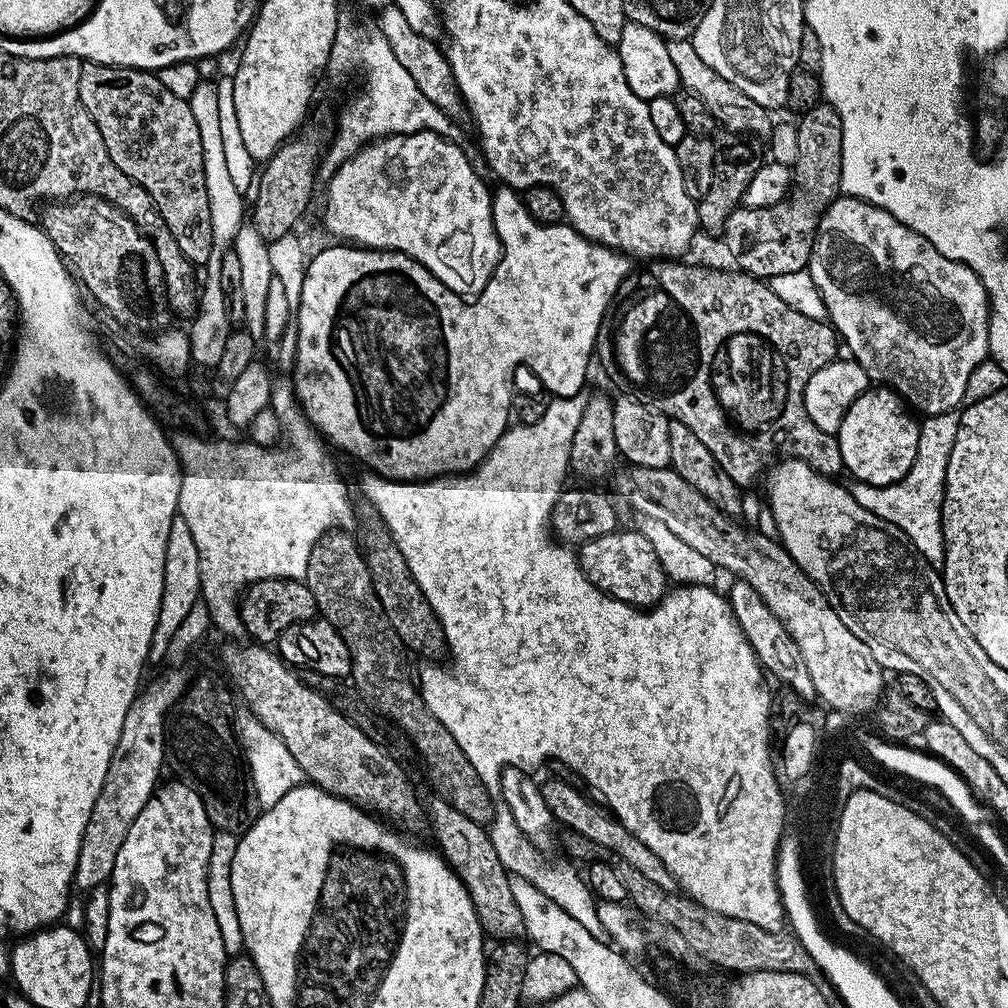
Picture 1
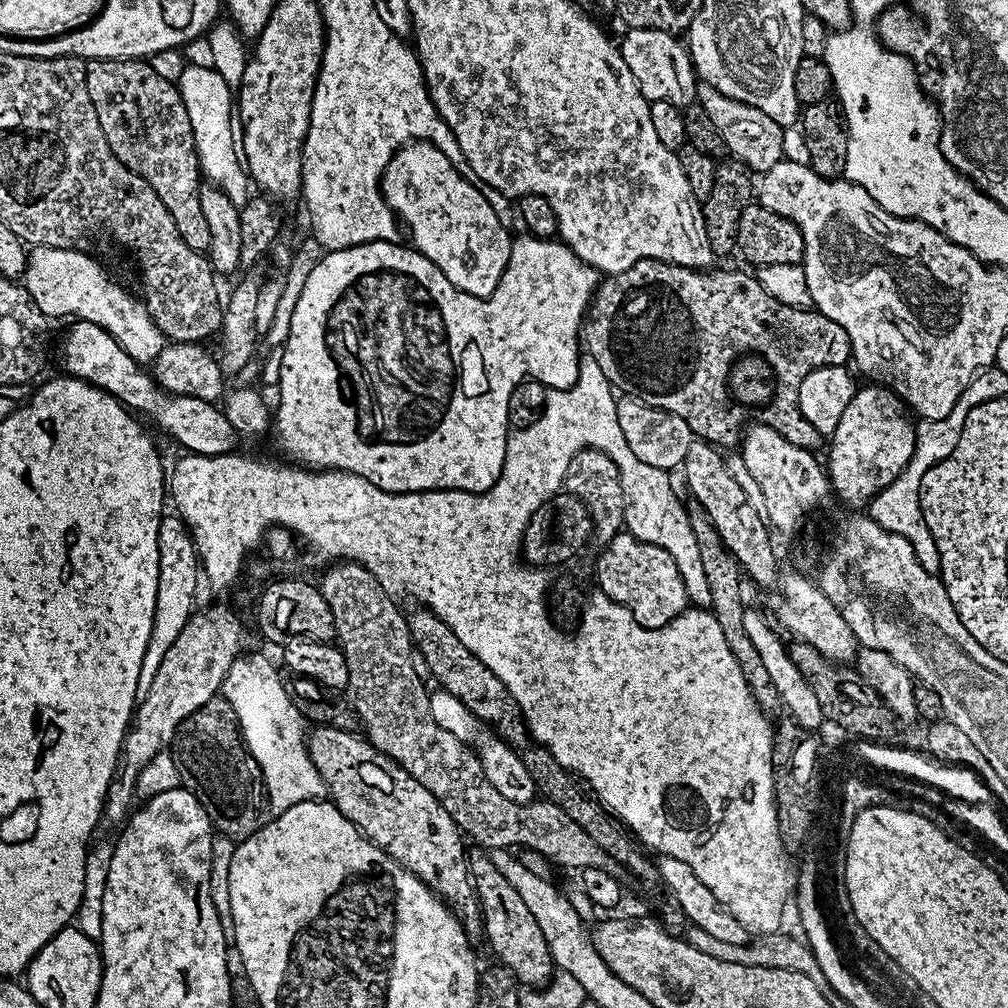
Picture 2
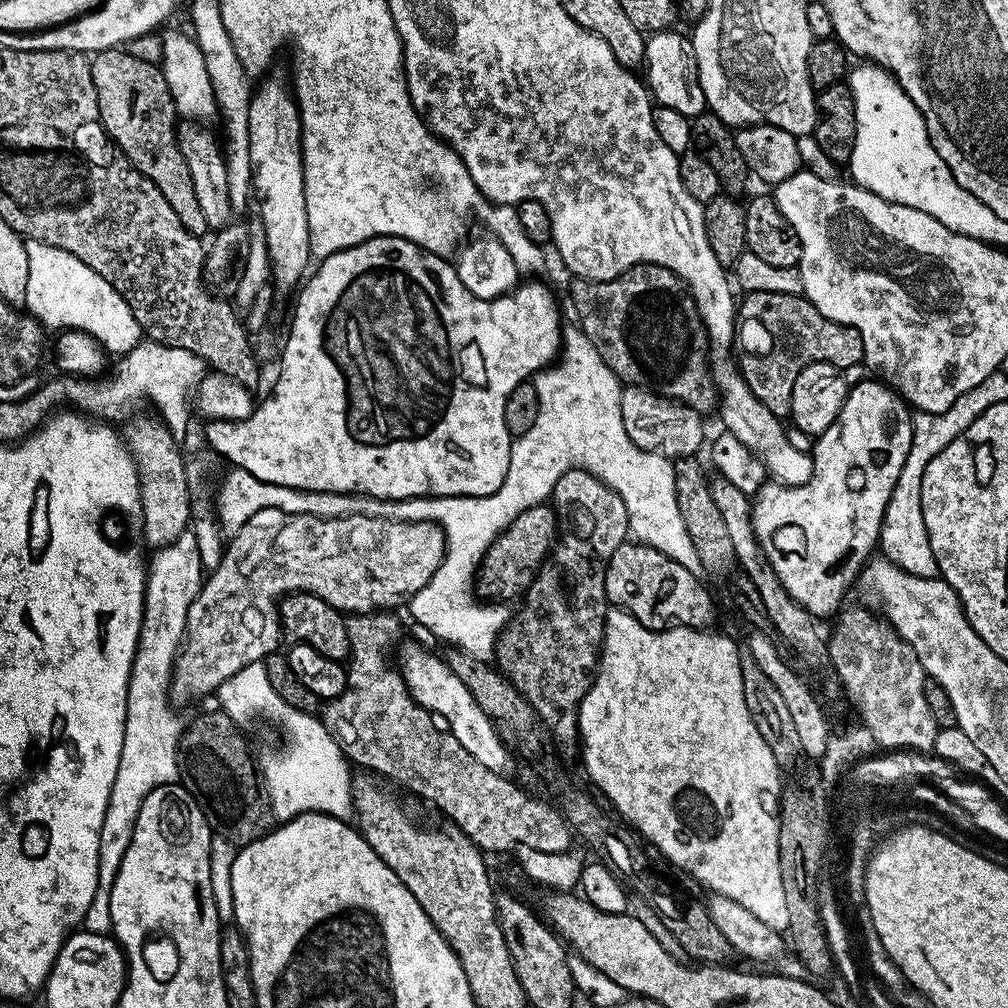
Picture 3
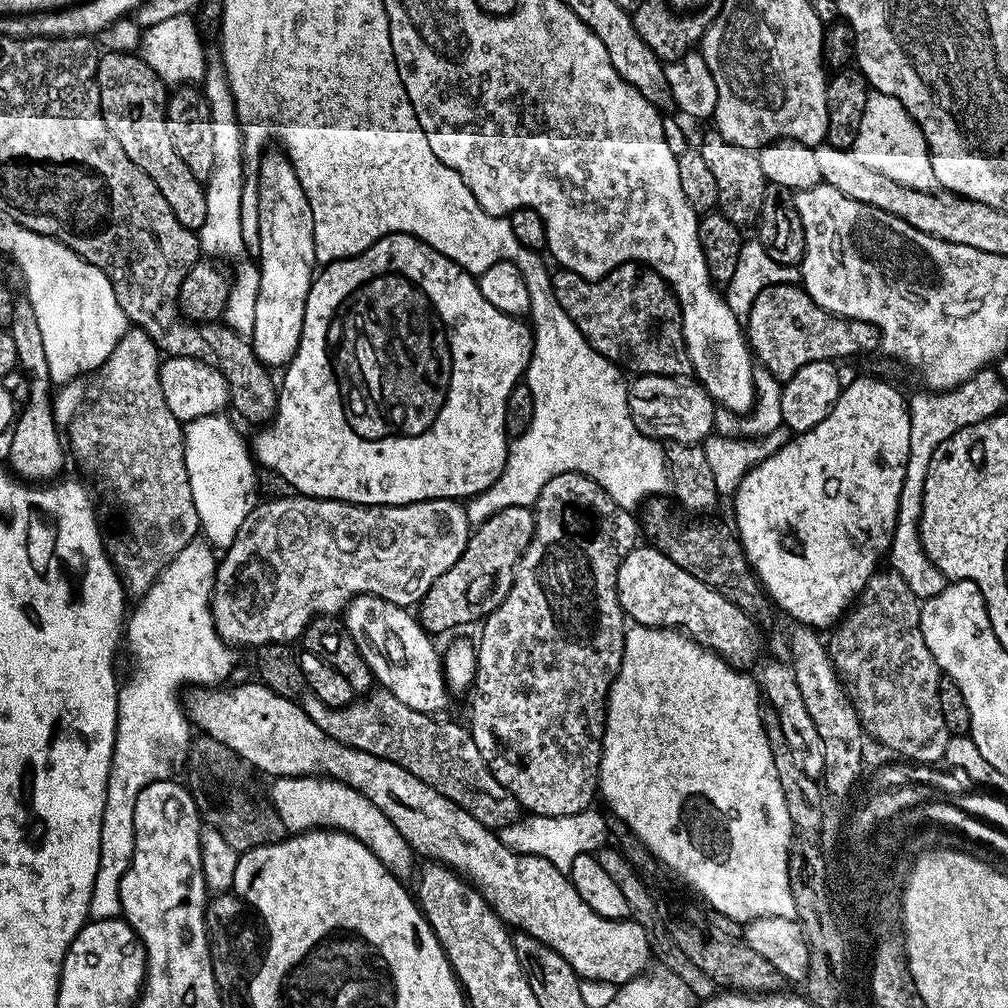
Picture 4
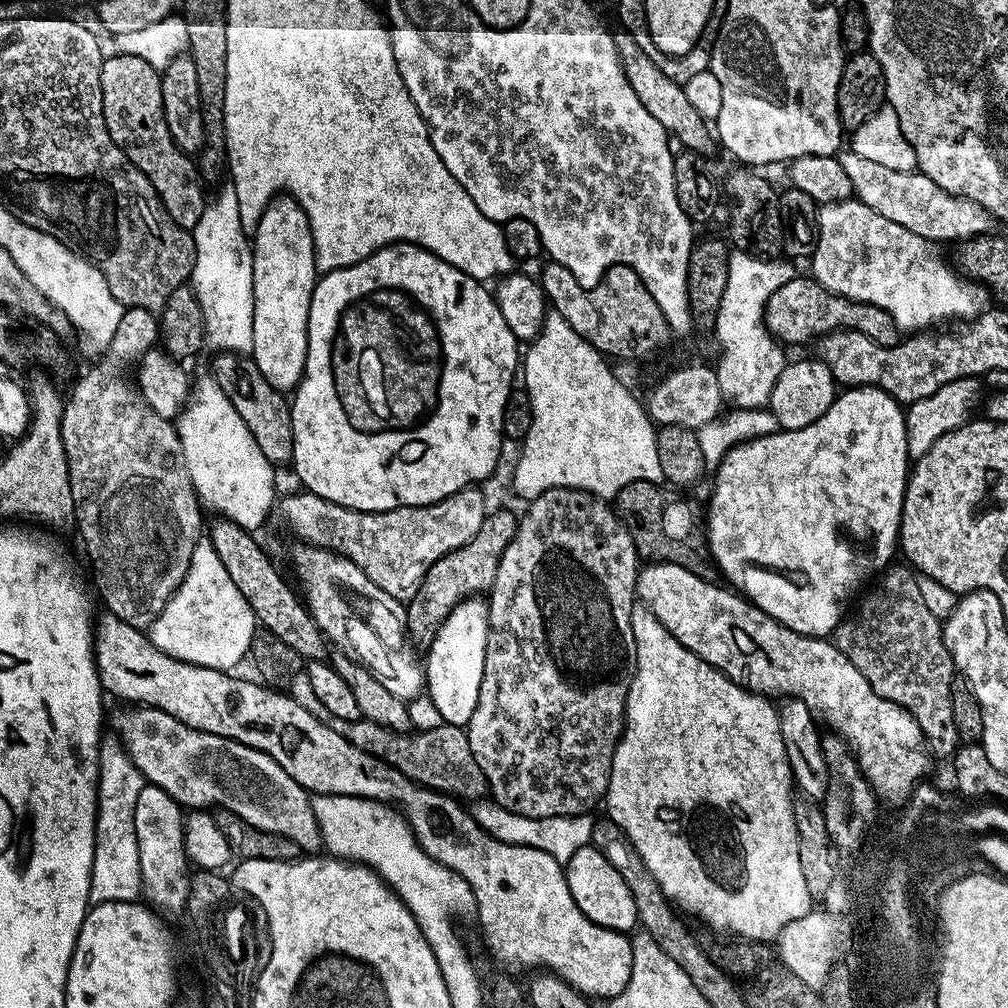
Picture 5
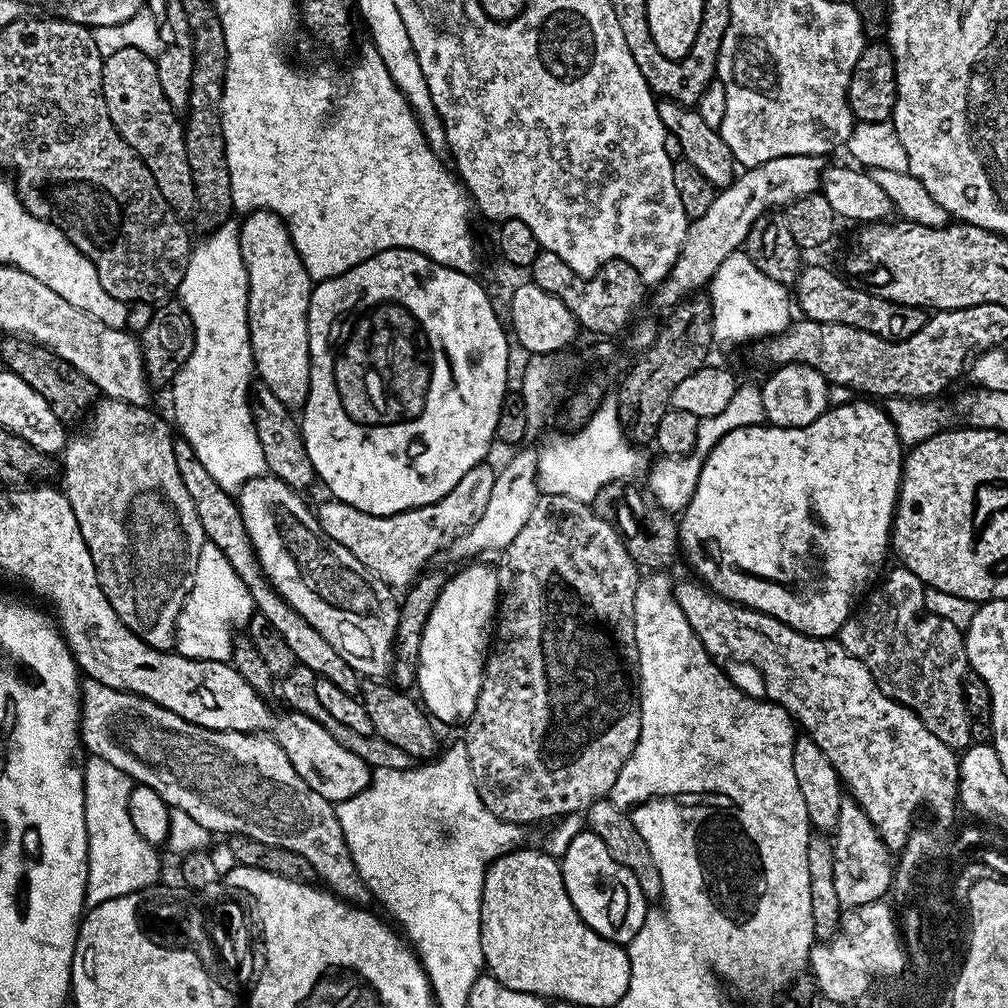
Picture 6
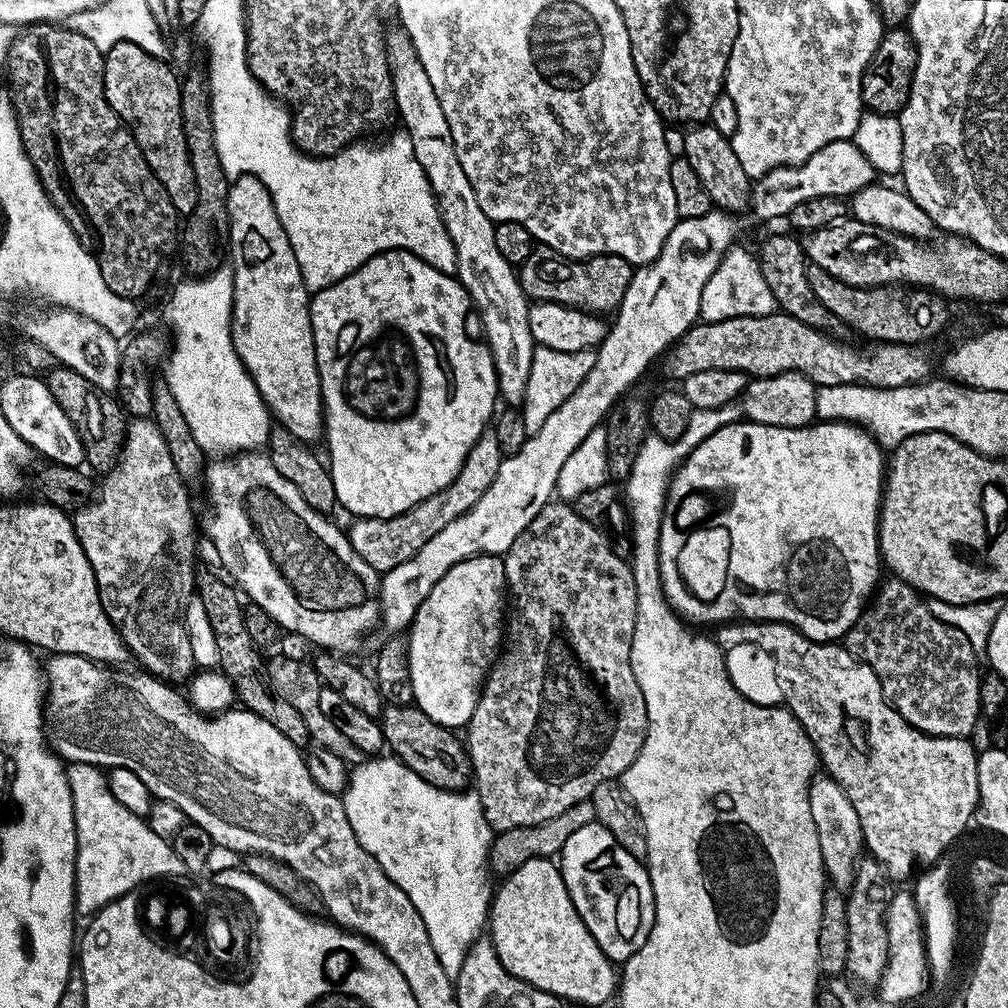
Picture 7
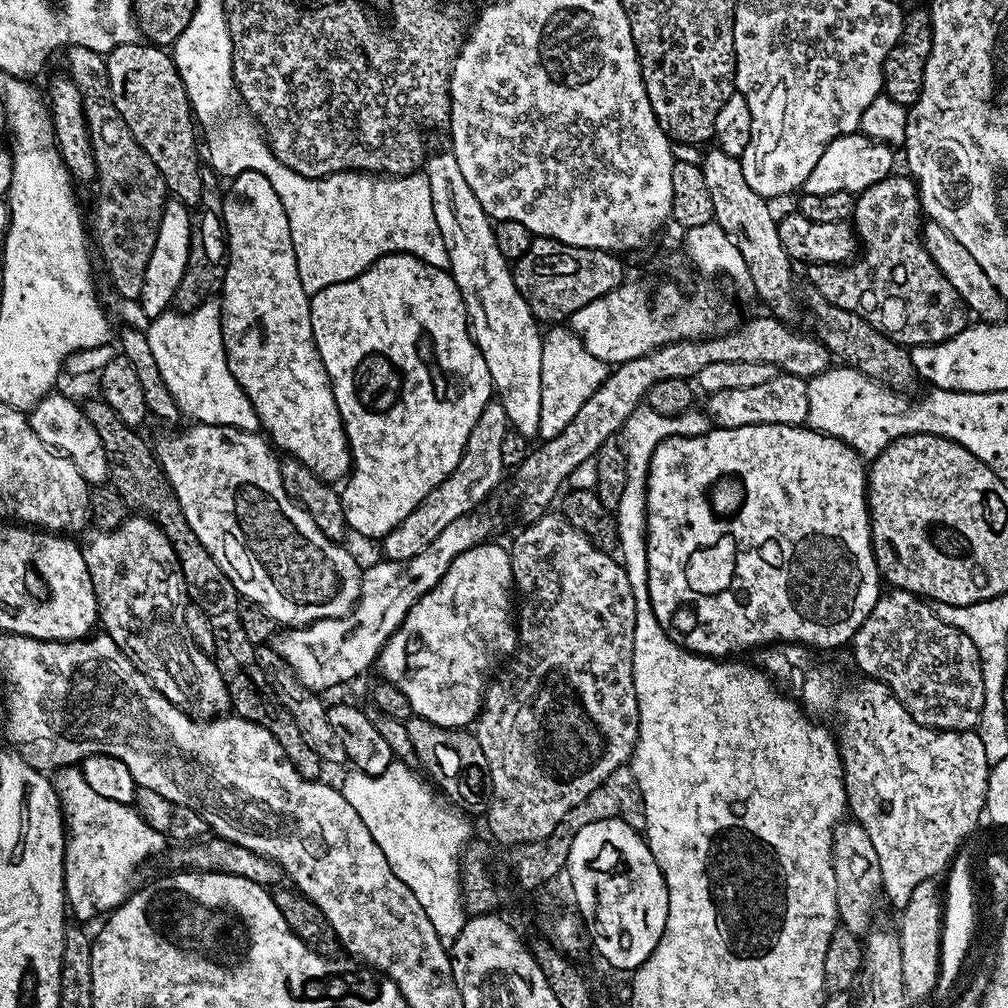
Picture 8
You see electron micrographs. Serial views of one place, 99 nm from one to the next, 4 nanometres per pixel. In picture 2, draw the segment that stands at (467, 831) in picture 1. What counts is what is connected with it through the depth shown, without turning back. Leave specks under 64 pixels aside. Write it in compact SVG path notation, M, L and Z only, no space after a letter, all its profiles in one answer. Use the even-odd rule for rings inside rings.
M479 846L469 849L468 869L471 870L480 911L483 914L484 938L497 955L497 961L514 974L521 987L547 987L555 973L556 965L542 929L521 895L496 869L489 853Z

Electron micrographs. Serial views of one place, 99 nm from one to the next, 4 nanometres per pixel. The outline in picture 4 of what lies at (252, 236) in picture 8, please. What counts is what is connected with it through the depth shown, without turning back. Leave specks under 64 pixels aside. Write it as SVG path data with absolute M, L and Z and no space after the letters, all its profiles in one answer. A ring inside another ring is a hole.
M283 150L265 151L256 178L256 236L260 239L258 267L258 303L254 305L254 330L251 334L254 354L272 370L283 369L294 358L302 338L306 298L314 279L316 247L314 214L298 182L298 174Z

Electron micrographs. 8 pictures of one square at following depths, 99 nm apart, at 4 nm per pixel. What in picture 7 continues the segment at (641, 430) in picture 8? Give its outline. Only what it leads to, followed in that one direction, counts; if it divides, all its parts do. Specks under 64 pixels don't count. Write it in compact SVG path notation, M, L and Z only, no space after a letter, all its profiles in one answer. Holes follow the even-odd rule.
M733 402L717 408L698 408L690 414L690 426L686 426L682 438L667 440L655 434L649 434L638 450L638 458L634 458L634 470L626 481L626 511L632 526L632 556L638 558L649 548L652 554L660 550L660 523L664 517L664 504L668 501L668 486L673 475L683 460L695 448L702 446L710 434L722 430L722 426L737 423L741 419L742 408Z

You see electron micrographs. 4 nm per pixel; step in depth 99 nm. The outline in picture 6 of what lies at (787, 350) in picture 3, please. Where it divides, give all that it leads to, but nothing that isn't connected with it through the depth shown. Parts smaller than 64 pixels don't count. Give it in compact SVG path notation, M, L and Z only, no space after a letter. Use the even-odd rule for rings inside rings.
M820 264L801 267L794 285L794 300L807 319L854 326L884 340L905 340L910 338L910 334L918 334L918 330L922 330L926 319L925 309L883 300L868 290L855 292L852 288L844 288L845 277L841 276L835 276L830 269Z

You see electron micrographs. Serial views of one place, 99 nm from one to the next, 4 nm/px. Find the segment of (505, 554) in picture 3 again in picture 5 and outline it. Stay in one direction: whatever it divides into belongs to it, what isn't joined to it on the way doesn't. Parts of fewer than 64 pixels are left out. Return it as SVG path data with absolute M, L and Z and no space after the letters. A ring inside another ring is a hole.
M492 512L485 515L482 526L478 526L478 534L466 542L466 546L458 546L458 550L450 550L438 562L426 570L422 582L414 590L414 598L406 602L406 626L408 638L416 650L427 650L434 642L442 622L454 610L454 606L462 600L483 597L491 593L492 583L498 574L498 562L502 562L502 554L506 546L514 538L518 523L517 513Z

